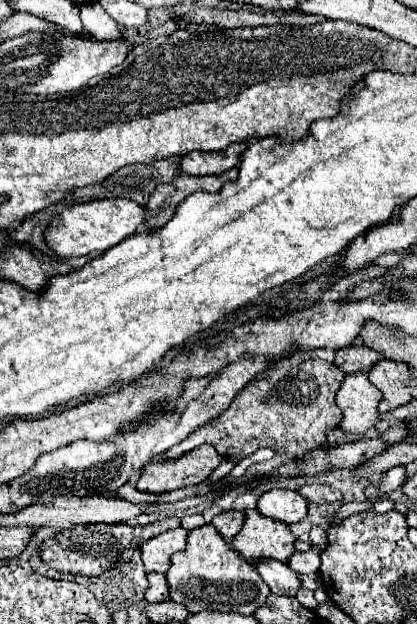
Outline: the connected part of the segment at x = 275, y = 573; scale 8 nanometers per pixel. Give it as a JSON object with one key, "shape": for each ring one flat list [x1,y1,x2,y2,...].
{"shape":[[258,559,256,563,252,563,252,561,248,561,248,563,258,571,258,575,270,587,272,593,296,595,300,581,298,581,298,575,286,563,276,561,276,559]]}

